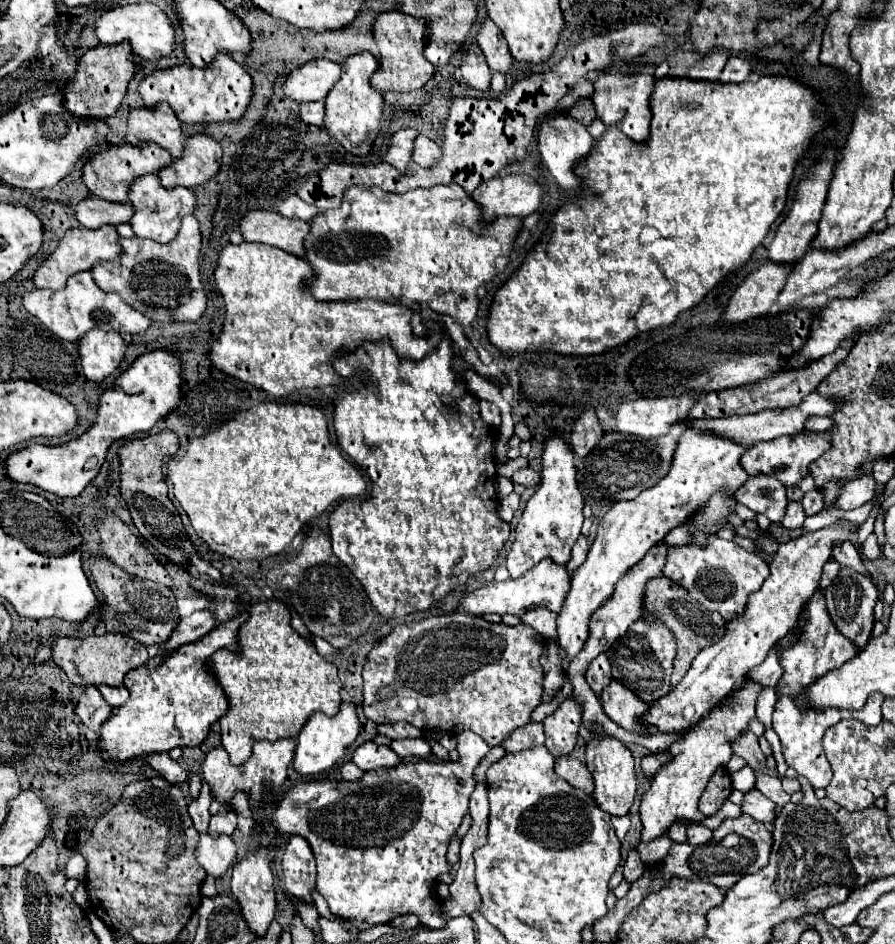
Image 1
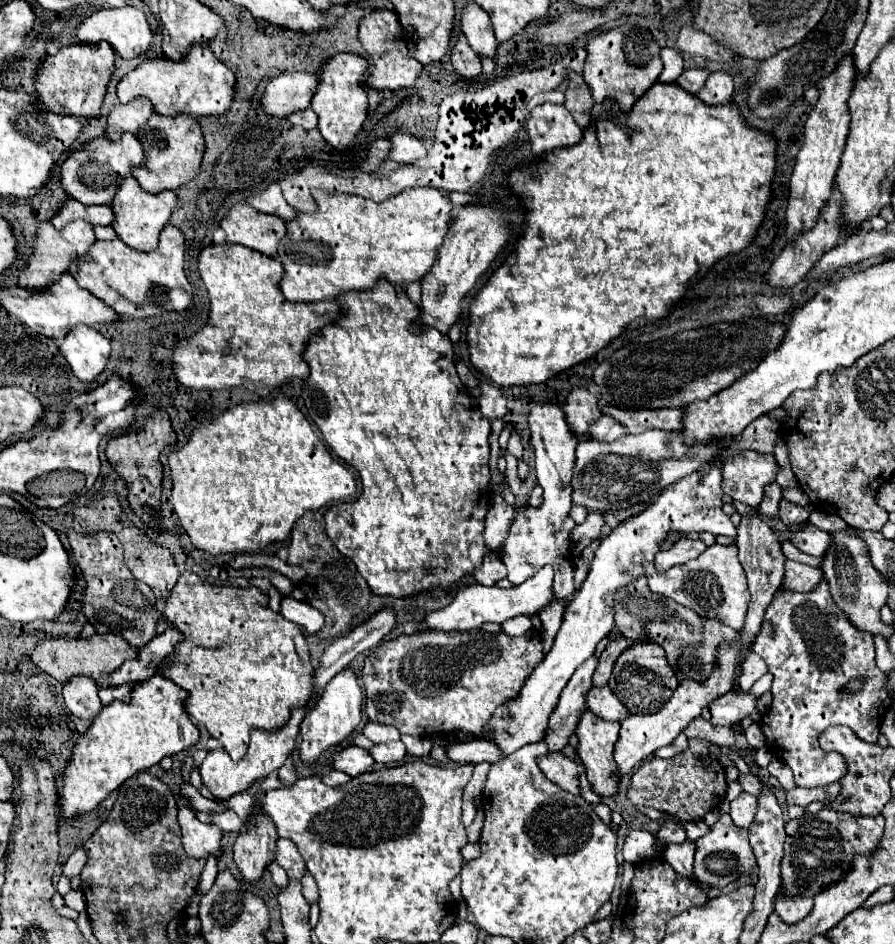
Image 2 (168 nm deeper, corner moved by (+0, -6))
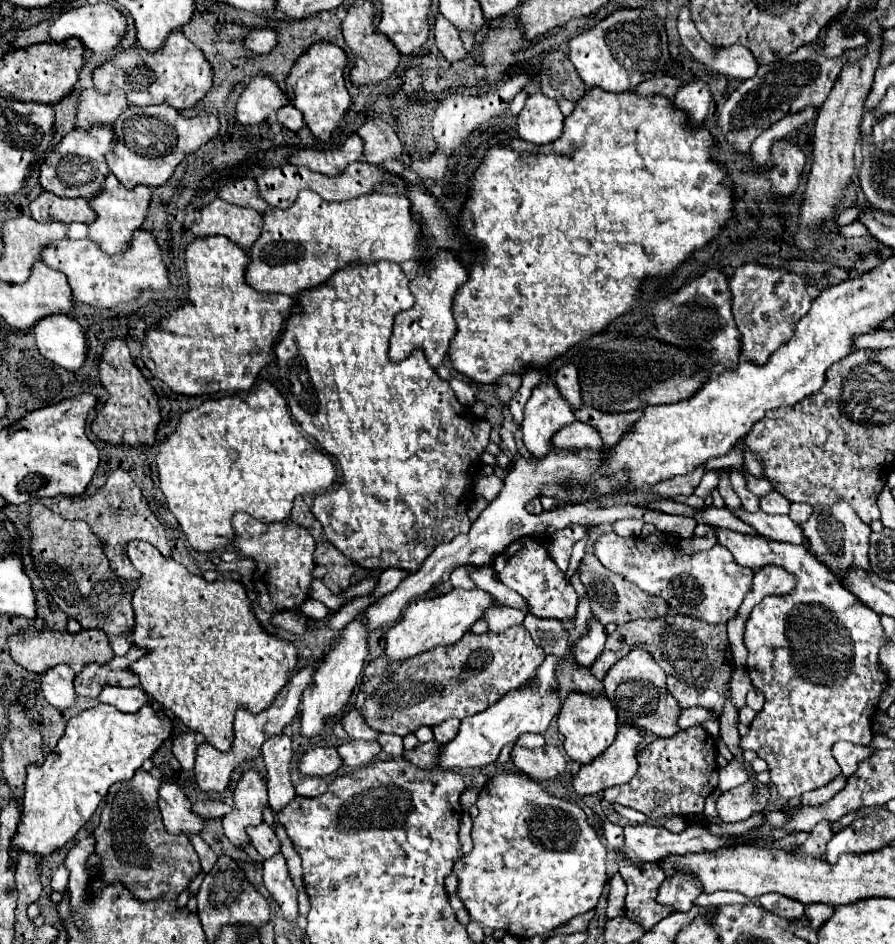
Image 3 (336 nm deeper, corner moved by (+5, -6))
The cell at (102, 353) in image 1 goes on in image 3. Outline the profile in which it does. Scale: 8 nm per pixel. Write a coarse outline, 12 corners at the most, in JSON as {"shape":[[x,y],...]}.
{"shape":[[53,314],[33,326],[39,352],[65,370],[85,364],[81,324]]}

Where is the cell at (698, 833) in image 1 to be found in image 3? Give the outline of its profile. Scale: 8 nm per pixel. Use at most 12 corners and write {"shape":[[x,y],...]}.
{"shape":[[679,872],[661,884],[657,902],[673,912],[691,910],[701,894],[693,876]]}

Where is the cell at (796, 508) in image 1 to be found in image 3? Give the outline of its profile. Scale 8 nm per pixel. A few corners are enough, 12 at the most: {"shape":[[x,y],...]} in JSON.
{"shape":[[771,490],[759,498],[767,514],[789,514],[791,502]]}

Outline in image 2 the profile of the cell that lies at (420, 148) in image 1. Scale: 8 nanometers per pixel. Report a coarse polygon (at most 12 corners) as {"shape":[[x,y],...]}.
{"shape":[[406,132],[390,136],[390,160],[414,164],[426,158],[424,144]]}

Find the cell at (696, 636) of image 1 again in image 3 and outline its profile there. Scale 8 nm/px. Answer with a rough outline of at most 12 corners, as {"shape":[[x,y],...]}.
{"shape":[[587,552],[579,578],[605,626],[667,616],[665,600],[597,564]]}

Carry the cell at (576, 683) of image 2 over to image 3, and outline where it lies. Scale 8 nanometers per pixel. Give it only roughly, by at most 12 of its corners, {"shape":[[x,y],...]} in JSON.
{"shape":[[597,618],[573,646],[575,660],[589,668],[603,652],[605,626]]}

